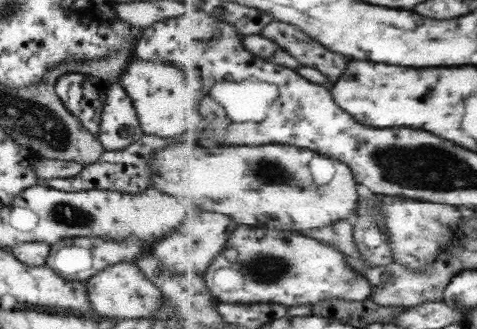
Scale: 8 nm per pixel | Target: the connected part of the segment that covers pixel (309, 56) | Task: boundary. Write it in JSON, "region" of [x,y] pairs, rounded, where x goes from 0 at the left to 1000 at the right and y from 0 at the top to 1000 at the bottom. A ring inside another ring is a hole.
{"region":[[[595,64],[568,67],[553,82],[547,103],[579,122],[589,143],[597,146],[610,167],[621,170],[635,201],[660,204],[679,219],[688,231],[686,264],[706,258],[709,243],[738,185],[732,173],[669,137],[667,125]]]}

